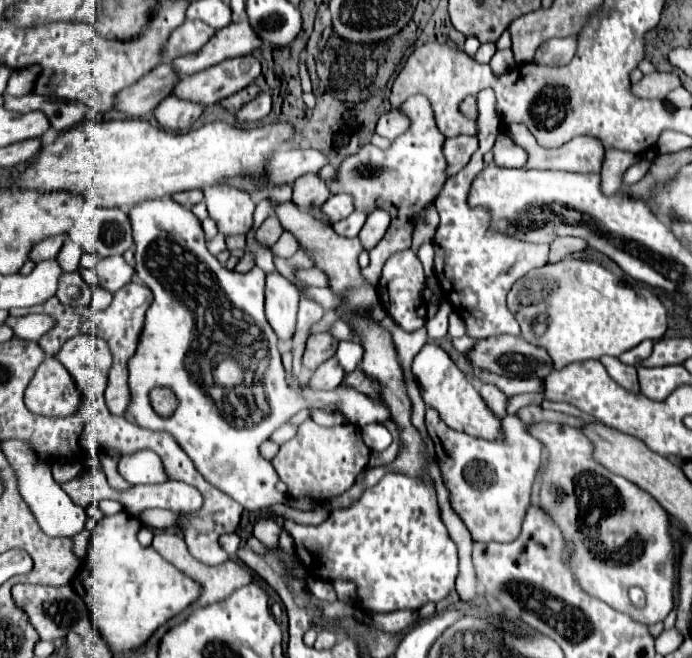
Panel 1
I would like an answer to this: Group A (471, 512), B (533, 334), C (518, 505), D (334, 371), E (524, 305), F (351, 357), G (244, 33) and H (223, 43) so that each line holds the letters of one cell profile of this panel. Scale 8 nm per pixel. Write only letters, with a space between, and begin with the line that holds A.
A C
B E
D
F
G H

